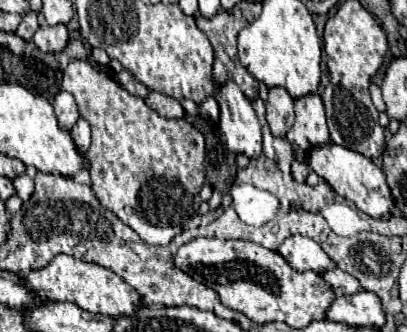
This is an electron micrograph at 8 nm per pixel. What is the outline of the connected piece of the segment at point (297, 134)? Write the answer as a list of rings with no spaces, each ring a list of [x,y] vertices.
[[[314,93],[302,99],[296,99],[294,113],[296,113],[296,121],[288,133],[288,141],[292,147],[296,147],[294,149],[296,155],[306,157],[312,147],[322,147],[330,141],[320,95]]]

